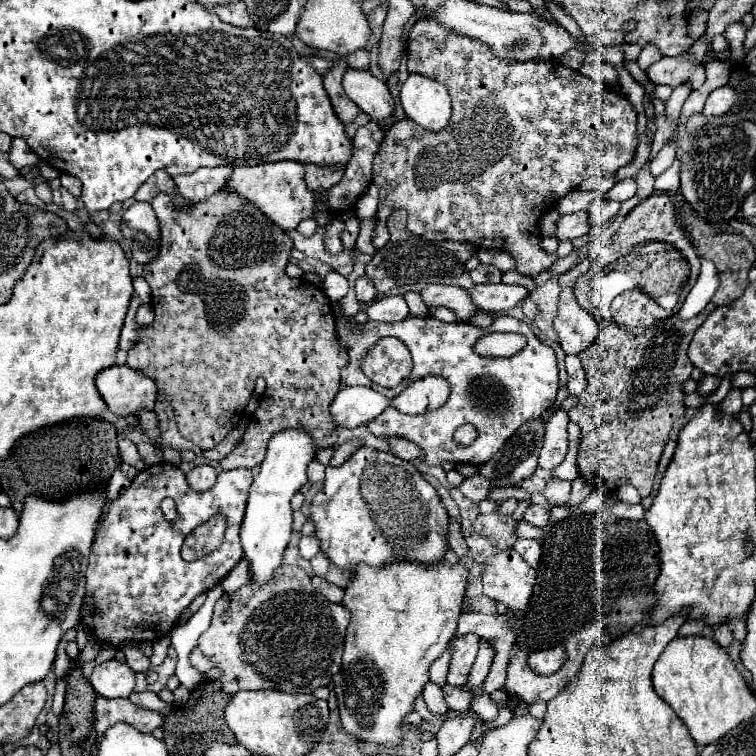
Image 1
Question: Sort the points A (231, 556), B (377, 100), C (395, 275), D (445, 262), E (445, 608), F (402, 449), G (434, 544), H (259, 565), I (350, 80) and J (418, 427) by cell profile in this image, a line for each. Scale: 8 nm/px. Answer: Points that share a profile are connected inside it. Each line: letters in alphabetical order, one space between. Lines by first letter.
A
B I
C D
E
F
G
H
J

